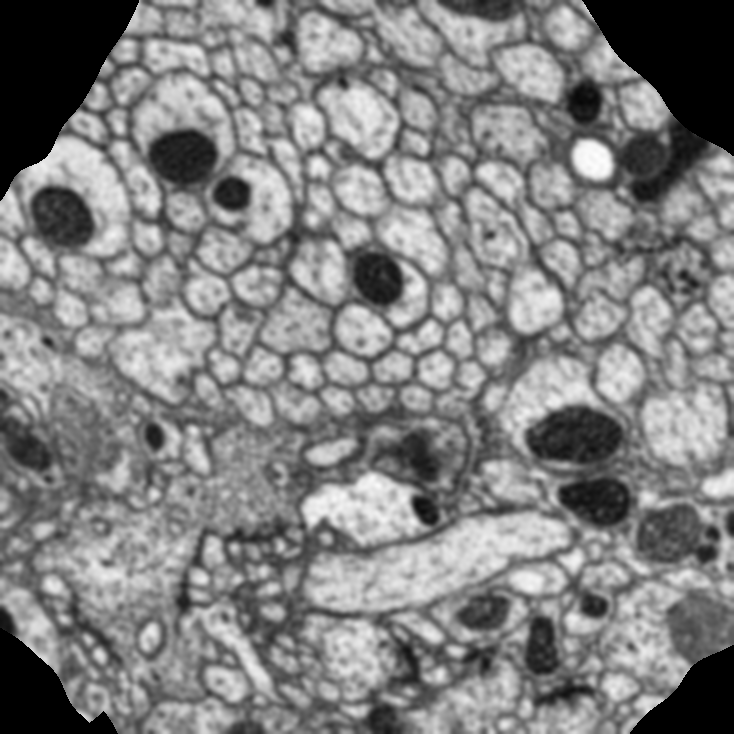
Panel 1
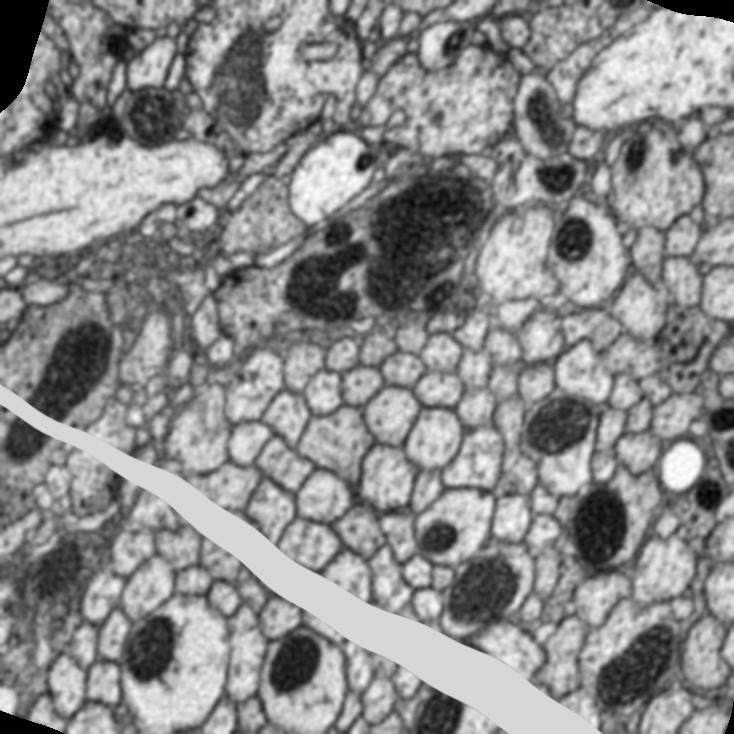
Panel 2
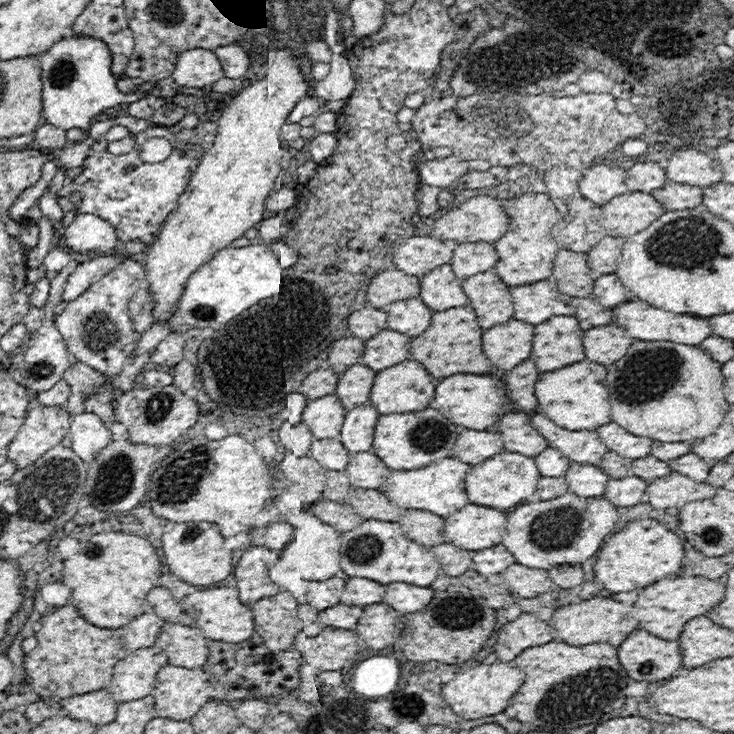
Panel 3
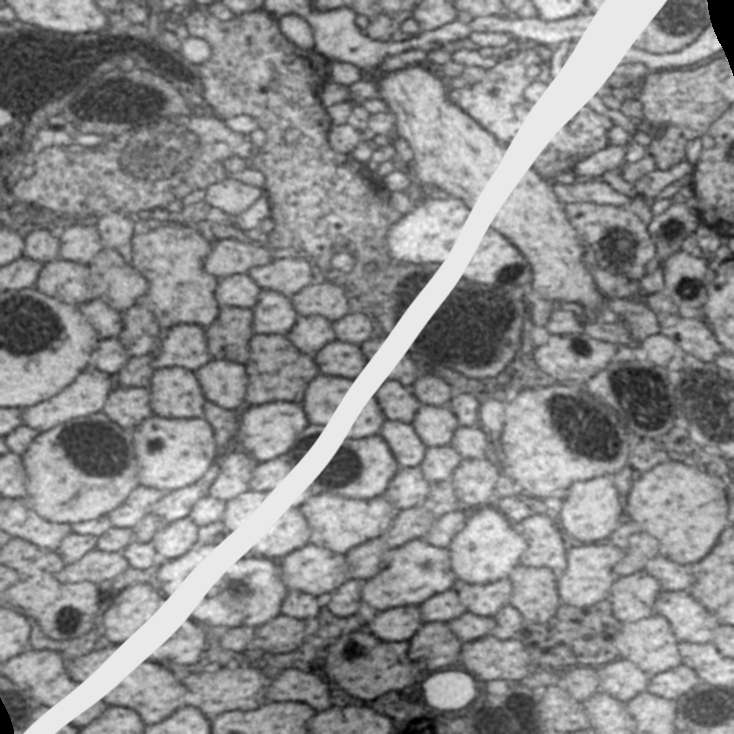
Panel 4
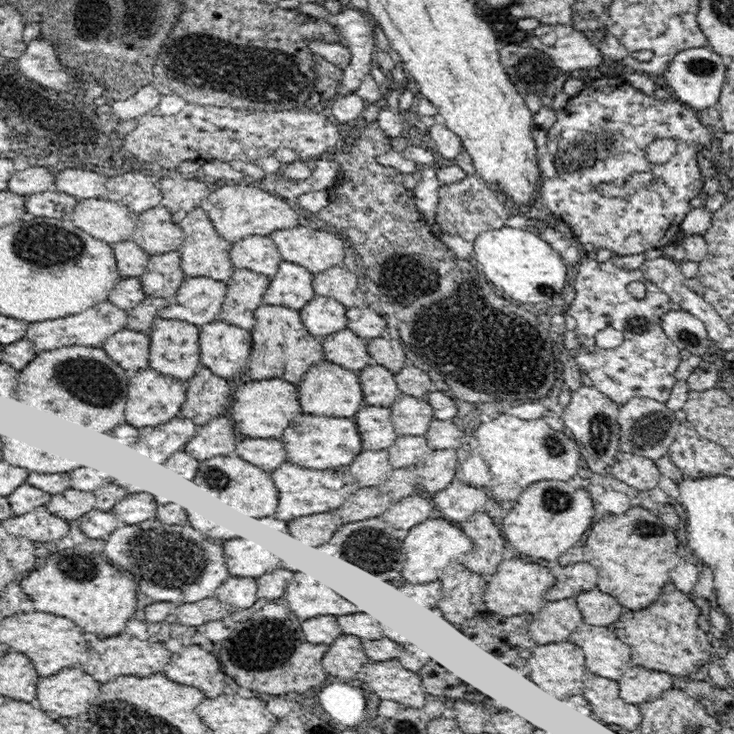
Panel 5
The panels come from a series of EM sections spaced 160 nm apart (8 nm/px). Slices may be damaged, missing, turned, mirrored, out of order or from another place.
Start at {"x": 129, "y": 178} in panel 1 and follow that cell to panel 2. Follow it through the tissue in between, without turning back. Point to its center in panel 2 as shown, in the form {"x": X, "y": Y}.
{"x": 248, "y": 645}

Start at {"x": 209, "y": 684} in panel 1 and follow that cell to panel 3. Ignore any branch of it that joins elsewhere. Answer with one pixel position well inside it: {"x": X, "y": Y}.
{"x": 196, "y": 69}

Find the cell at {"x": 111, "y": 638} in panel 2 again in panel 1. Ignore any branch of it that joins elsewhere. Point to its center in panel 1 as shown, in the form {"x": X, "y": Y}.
{"x": 41, "y": 257}

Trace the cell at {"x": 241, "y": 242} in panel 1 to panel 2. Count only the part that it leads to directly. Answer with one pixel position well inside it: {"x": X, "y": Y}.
{"x": 309, "y": 545}

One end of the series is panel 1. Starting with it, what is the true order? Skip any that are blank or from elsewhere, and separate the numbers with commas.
1, 4, 3, 5, 2

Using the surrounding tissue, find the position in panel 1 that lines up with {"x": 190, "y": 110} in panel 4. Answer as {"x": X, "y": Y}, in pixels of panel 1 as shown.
{"x": 89, "y": 484}

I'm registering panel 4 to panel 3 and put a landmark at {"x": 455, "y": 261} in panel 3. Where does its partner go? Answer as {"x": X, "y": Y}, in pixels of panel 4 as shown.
{"x": 249, "y": 291}

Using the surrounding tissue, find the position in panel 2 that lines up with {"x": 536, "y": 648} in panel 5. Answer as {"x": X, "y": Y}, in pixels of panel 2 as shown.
{"x": 700, "y": 303}

